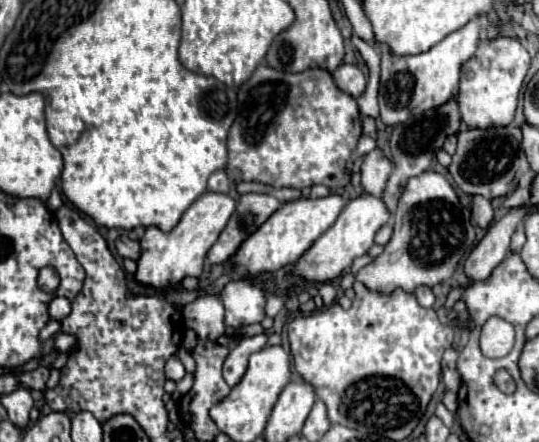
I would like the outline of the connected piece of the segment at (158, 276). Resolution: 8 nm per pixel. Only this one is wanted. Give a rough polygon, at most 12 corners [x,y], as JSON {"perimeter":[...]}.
{"perimeter":[[203,193],[169,233],[141,239],[137,281],[199,277],[235,199]]}

